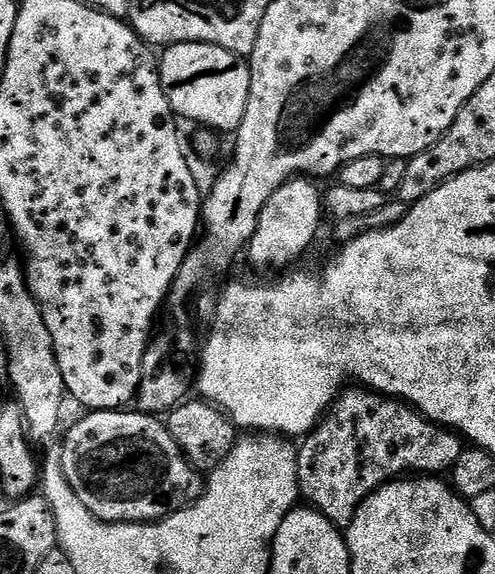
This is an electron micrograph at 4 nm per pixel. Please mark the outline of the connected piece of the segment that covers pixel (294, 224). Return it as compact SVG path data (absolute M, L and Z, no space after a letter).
M304 176L292 178L286 184L282 184L282 188L278 188L278 192L270 196L270 200L266 200L262 208L262 216L258 216L258 228L246 251L247 257L252 257L254 265L292 268L297 265L295 262L311 248L312 241L315 240L316 233L320 230L320 218L322 219L322 190L321 187L318 188L315 185L319 186L315 181Z

